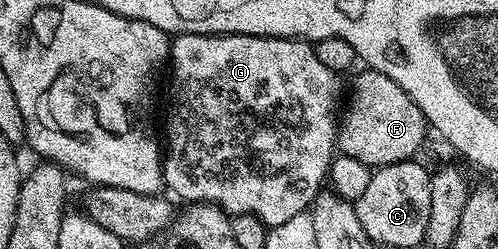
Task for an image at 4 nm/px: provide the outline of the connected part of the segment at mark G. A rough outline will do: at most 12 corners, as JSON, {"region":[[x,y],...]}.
{"region":[[177,35],[164,188],[269,229],[337,151],[306,40]]}

